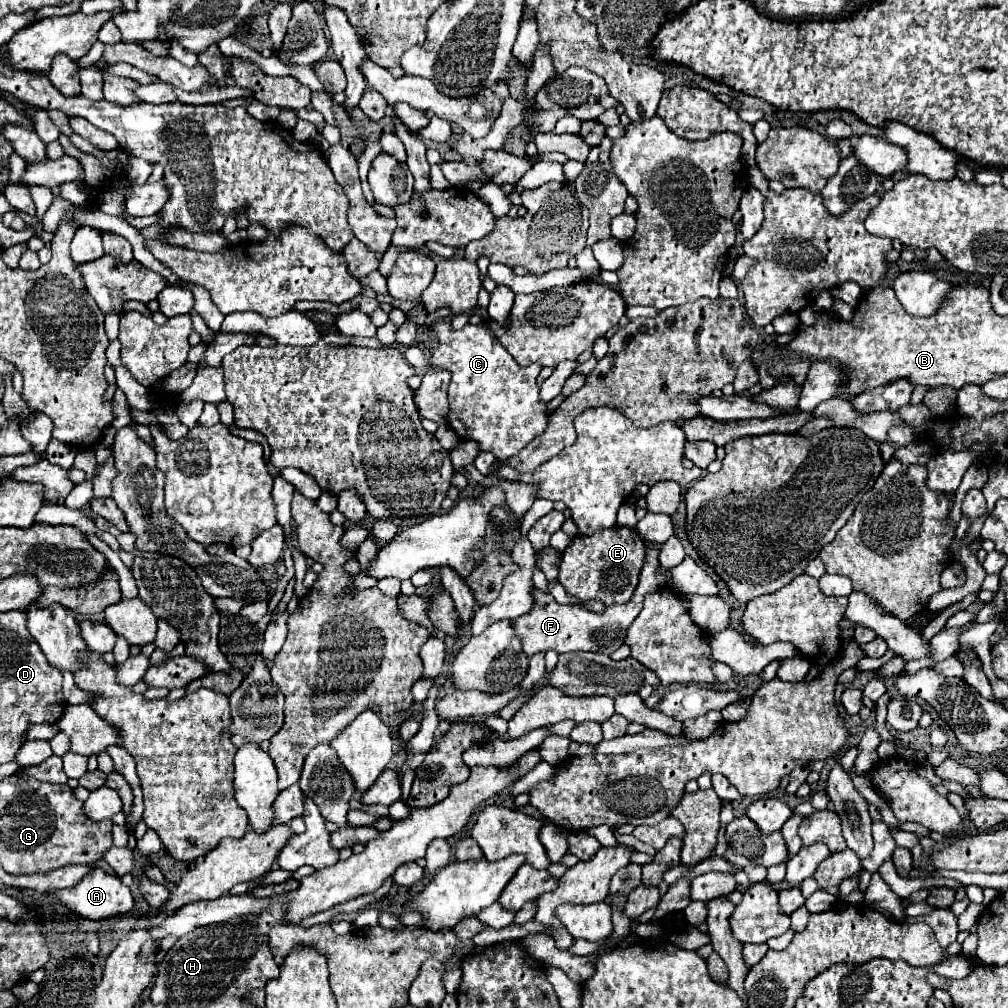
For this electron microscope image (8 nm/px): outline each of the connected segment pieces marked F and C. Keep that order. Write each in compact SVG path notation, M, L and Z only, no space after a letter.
M646 541L646 557L644 557L644 565L640 571L640 583L638 583L632 599L624 605L608 607L604 611L604 615L592 613L580 605L560 605L552 595L540 593L532 585L532 595L536 597L536 605L526 615L522 615L514 621L514 629L522 641L522 649L524 649L526 657L530 659L536 653L546 653L550 649L554 649L558 655L570 653L570 651L596 651L596 653L604 653L604 655L614 653L624 643L628 625L640 613L644 595L654 593L664 587L664 575L662 575L660 563L658 563L658 553L660 553L660 549L656 549L650 541Z
M440 321L432 325L432 329L440 341L440 347L430 353L430 365L448 369L452 373L452 381L448 389L448 401L450 401L448 425L458 433L460 439L474 439L480 443L480 451L492 451L498 461L504 461L516 455L536 435L544 431L548 423L548 411L546 405L540 403L538 383L536 383L542 365L536 363L536 365L520 367L500 343L492 341L492 335L486 331L484 325L466 325L460 331L450 331L450 323Z

